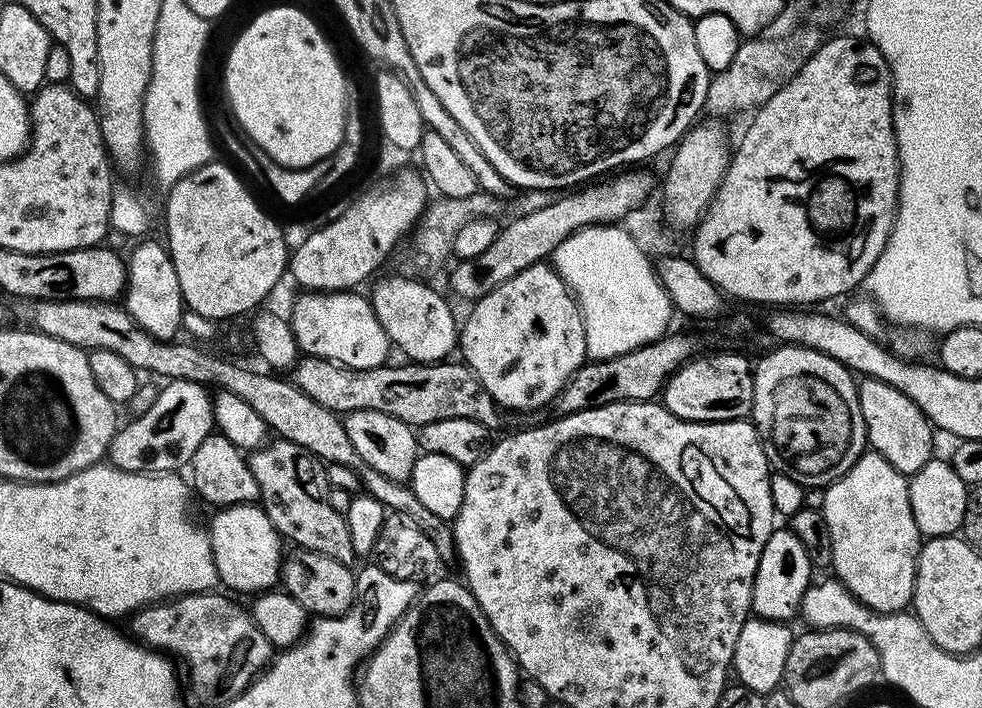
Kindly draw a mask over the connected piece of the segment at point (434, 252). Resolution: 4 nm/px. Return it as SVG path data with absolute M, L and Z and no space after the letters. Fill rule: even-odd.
M476 191L467 198L450 198L437 197L433 199L425 212L420 217L419 223L413 229L409 242L410 248L403 257L396 254L391 257L390 266L392 264L393 273L402 277L410 277L412 279L431 279L432 275L438 273L444 266L446 260L453 255L454 240L458 236L458 232L470 221L477 220L479 217L488 219L499 219L506 208L505 201L498 196L489 194L489 192Z

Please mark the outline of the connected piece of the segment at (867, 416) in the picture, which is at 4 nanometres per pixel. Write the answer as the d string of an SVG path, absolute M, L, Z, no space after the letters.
M861 379L856 393L860 399L871 451L882 454L882 458L886 458L886 462L890 462L890 466L894 466L894 470L898 470L903 476L911 478L918 470L922 470L922 466L926 466L926 462L934 456L934 429L932 423L922 414L922 410L918 410L918 406L910 402L910 398L902 394L902 390L894 390L894 386L881 380Z

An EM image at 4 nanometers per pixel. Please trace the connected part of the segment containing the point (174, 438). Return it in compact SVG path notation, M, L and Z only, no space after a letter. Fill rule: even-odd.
M170 380L159 391L154 406L141 417L129 419L128 425L125 428L123 425L110 442L107 459L112 467L127 472L179 473L191 465L194 450L198 450L202 438L214 431L214 400L205 385L189 380Z

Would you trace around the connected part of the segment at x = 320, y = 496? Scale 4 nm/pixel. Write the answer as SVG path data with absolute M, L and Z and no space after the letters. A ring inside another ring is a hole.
M279 438L249 451L246 459L254 478L258 478L259 503L285 541L293 540L293 545L305 552L326 554L334 562L349 566L357 563L346 516L330 504L330 472L325 461L310 454L306 446L298 446L298 442Z

